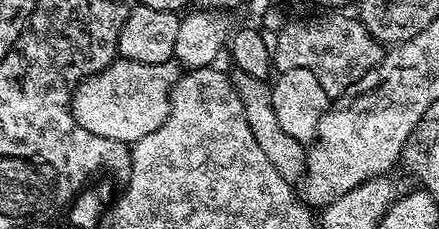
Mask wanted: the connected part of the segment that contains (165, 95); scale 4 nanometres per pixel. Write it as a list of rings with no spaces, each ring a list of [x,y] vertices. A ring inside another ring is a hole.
[[[117,58],[110,66],[86,77],[77,86],[76,91],[72,93],[72,113],[78,126],[82,126],[82,130],[90,130],[90,134],[98,134],[102,138],[116,140],[122,146],[131,146],[137,140],[146,138],[146,134],[154,134],[154,130],[158,130],[158,126],[162,126],[162,122],[166,122],[170,110],[172,87],[178,83],[181,75],[182,68],[174,59],[147,64]]]

